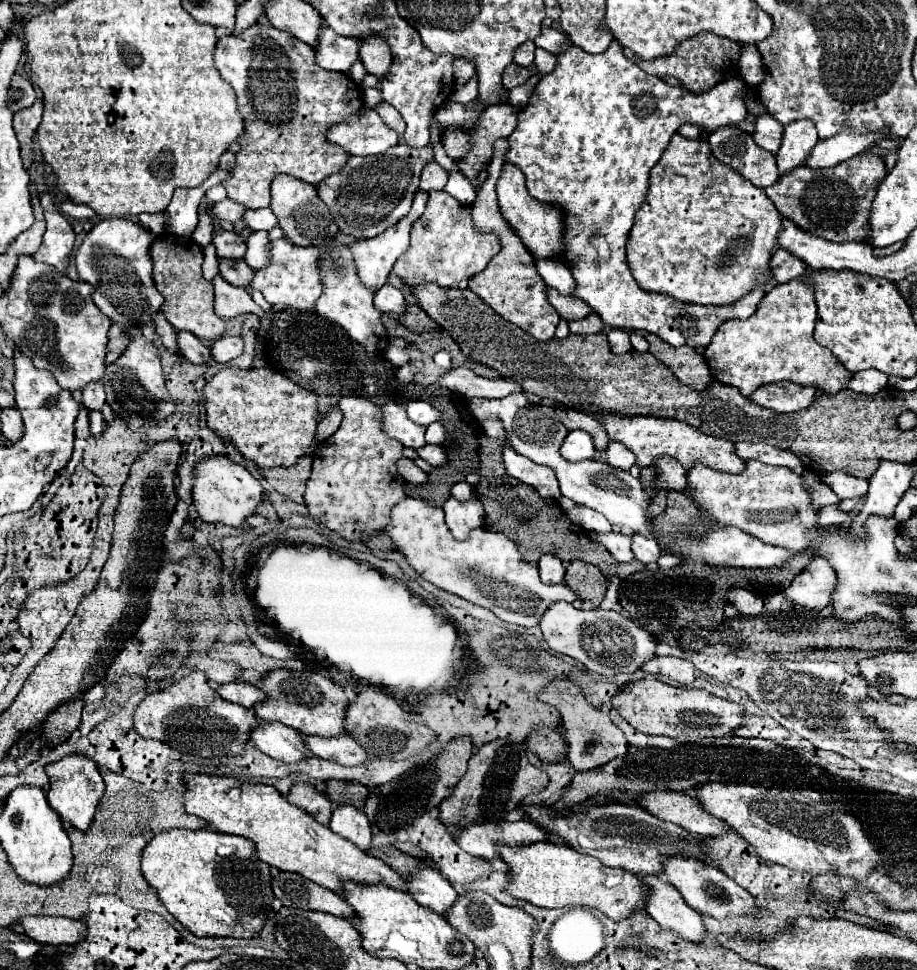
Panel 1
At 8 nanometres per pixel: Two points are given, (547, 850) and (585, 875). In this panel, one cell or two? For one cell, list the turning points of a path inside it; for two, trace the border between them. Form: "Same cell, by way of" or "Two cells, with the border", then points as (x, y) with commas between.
Same cell, by way of (572, 863)

